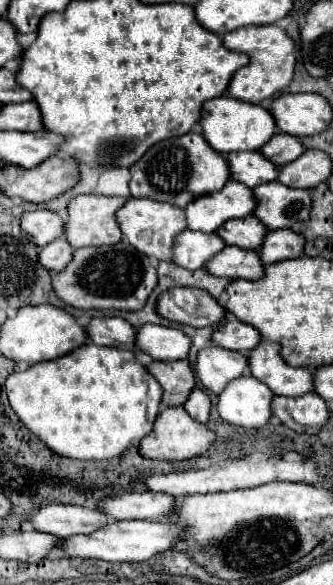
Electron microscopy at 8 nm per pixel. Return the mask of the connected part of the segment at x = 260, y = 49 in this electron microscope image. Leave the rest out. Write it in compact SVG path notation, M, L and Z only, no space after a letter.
M275 24L245 26L245 28L225 34L223 42L229 50L245 52L249 56L249 64L245 68L241 68L239 72L235 72L235 76L229 84L229 88L227 88L229 96L233 96L237 100L259 104L265 98L271 98L271 96L283 92L291 84L293 72L295 72L295 62L297 62L297 46L283 28L279 28Z

